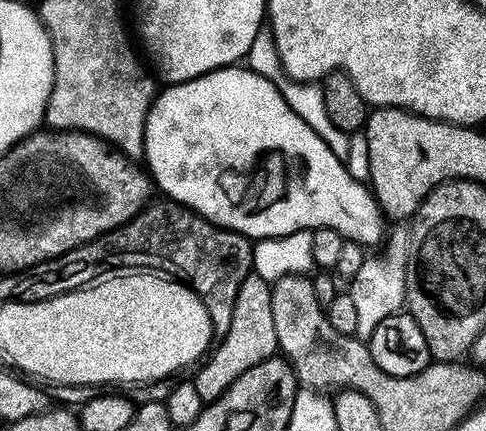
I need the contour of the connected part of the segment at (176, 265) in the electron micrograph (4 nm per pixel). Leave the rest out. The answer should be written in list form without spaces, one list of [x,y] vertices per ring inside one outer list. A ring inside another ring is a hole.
[[[150,202],[134,219],[92,239],[90,243],[44,259],[28,273],[17,273],[16,302],[33,303],[37,299],[48,299],[58,288],[70,286],[69,275],[75,274],[77,267],[93,267],[118,255],[121,259],[134,259],[141,266],[138,268],[164,273],[191,288],[203,301],[207,317],[211,317],[214,336],[218,340],[227,337],[231,317],[235,317],[235,297],[239,297],[239,287],[253,271],[254,244],[249,236],[216,227],[210,219],[204,219],[181,203],[161,202],[165,203]]]

